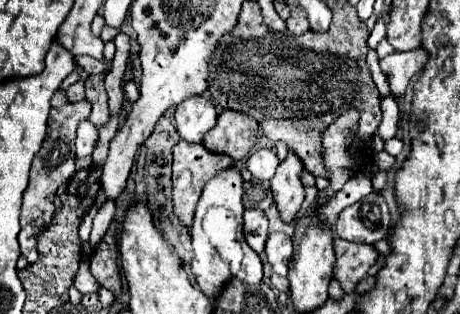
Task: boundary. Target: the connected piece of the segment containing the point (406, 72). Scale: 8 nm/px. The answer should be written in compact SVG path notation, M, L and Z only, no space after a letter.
M422 47L416 51L394 53L394 55L380 59L380 67L388 75L392 95L400 97L406 91L412 75L420 73L426 63L428 63L428 51Z

